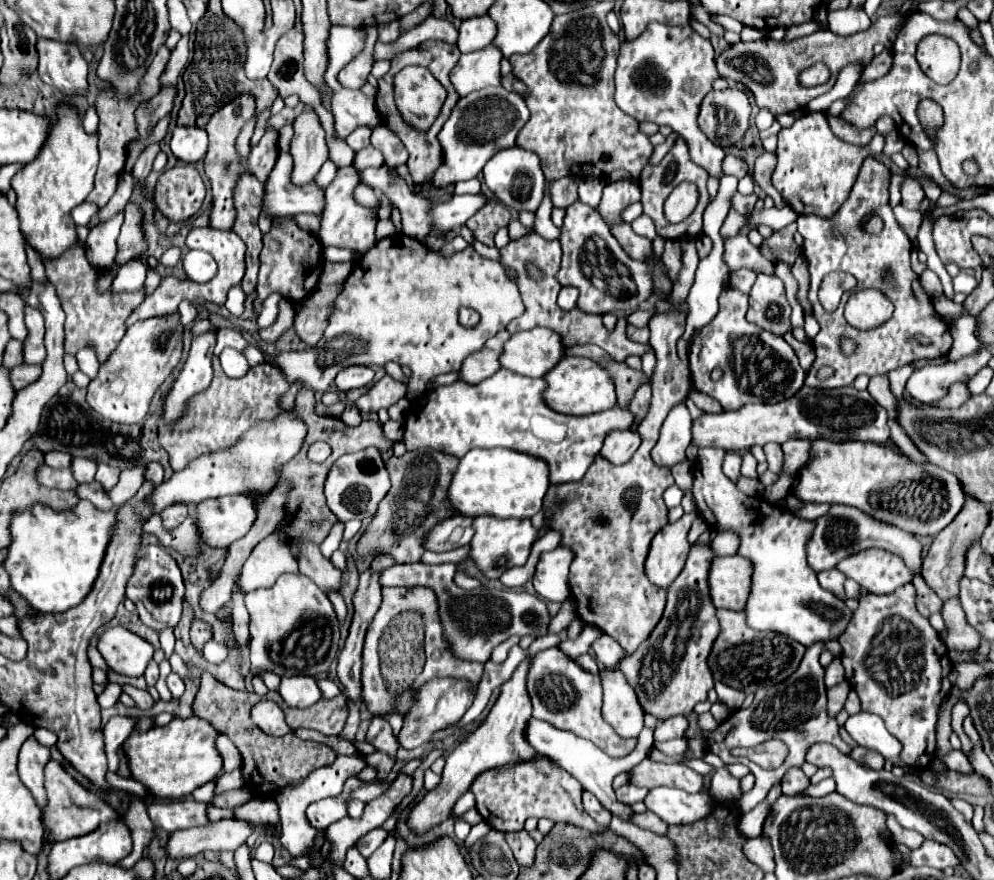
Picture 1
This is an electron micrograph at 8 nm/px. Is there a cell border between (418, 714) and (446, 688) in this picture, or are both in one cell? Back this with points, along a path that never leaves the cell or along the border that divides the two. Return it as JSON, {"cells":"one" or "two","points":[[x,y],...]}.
{"cells":"one","points":[[429,702]]}

